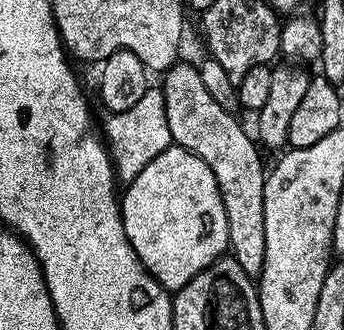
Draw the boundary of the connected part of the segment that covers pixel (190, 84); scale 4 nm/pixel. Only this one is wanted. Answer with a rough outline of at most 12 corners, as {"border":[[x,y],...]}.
{"border":[[199,66],[163,72],[172,142],[214,173],[233,259],[266,261],[257,140]]}

